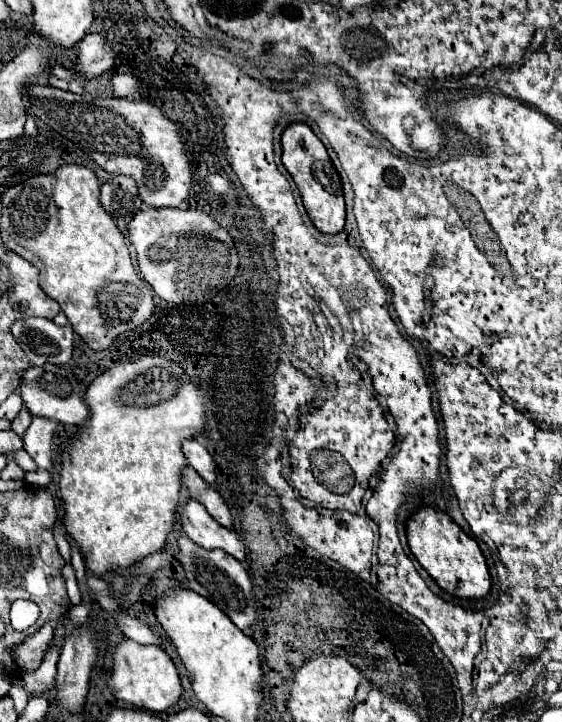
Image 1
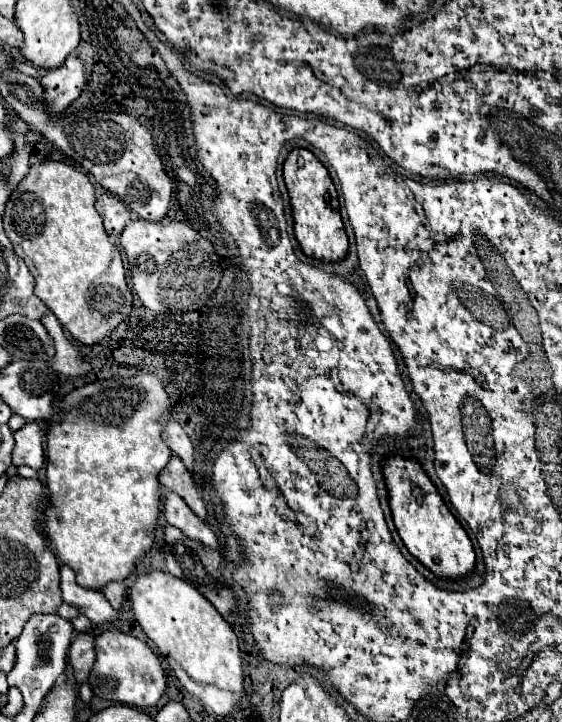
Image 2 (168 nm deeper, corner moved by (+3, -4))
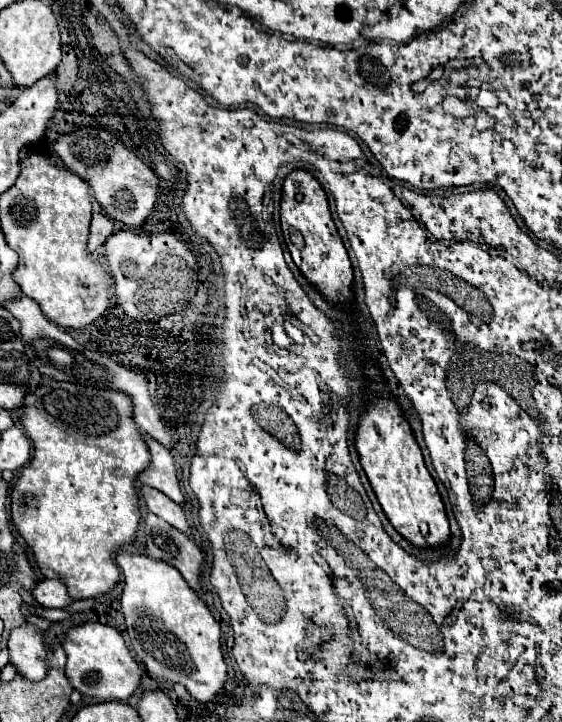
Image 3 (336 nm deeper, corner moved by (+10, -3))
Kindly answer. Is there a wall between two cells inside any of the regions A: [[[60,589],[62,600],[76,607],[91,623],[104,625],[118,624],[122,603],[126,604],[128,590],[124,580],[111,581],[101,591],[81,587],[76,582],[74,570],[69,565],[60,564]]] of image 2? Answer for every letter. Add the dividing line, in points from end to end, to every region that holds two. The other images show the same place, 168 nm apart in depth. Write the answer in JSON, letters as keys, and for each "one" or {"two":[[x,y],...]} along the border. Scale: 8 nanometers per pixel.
{"A":{"two":[[101,591],[107,602],[119,611]]}}

